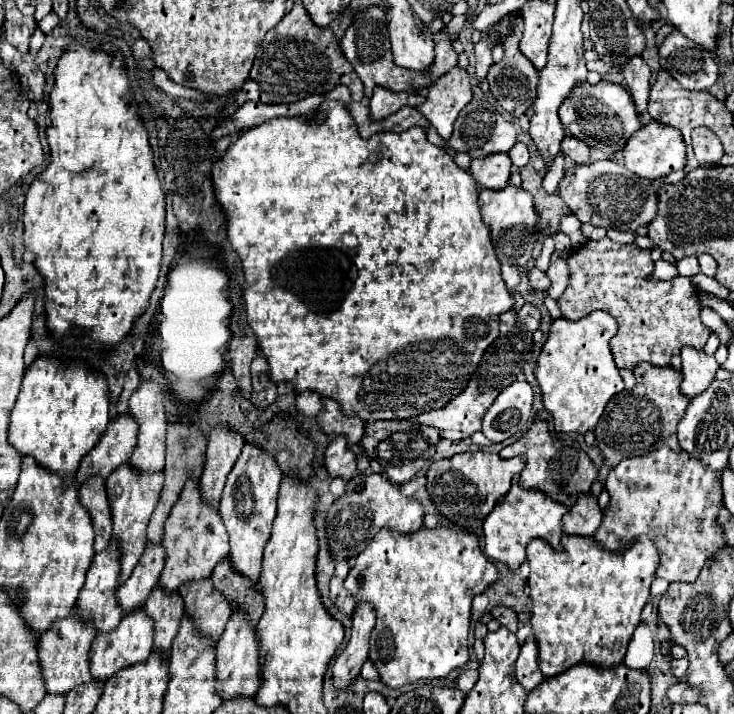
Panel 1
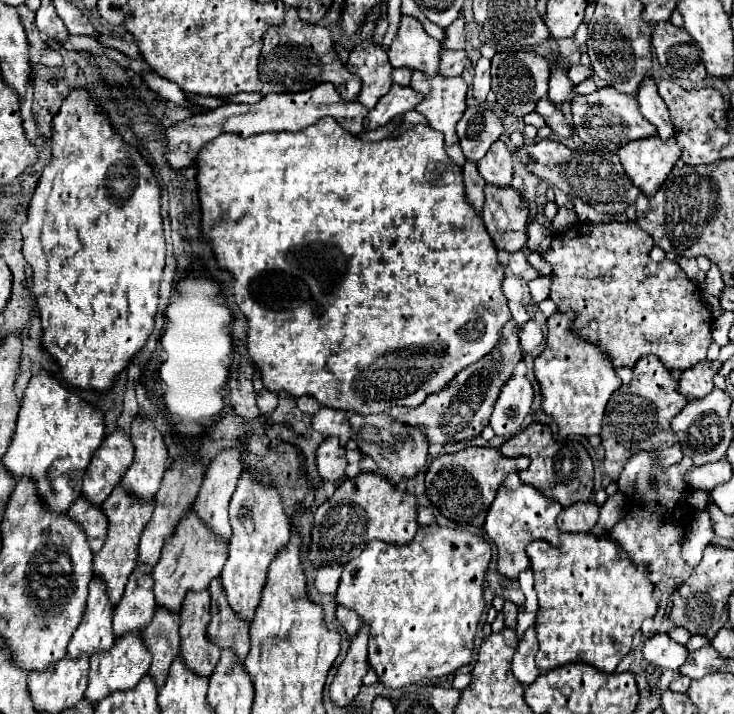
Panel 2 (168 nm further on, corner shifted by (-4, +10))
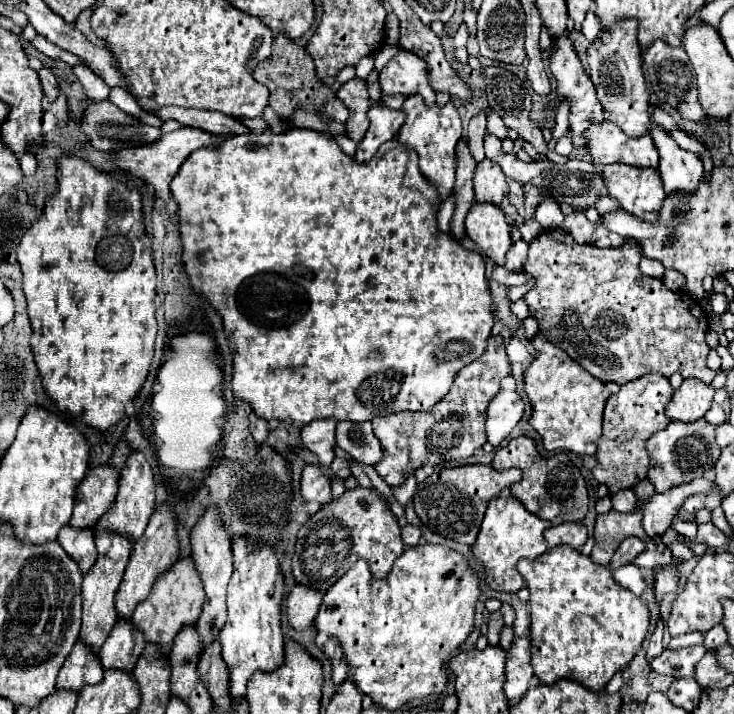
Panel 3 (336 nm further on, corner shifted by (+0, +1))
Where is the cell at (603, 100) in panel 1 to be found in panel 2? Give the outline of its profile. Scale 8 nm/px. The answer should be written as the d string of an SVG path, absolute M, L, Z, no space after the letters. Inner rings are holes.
M610 86L598 88L590 96L574 96L570 102L572 118L574 118L574 132L590 146L600 150L616 152L624 144L632 140L640 140L646 136L652 136L656 132L654 124L650 124L638 110L638 102L634 96L626 96L624 92L618 92Z

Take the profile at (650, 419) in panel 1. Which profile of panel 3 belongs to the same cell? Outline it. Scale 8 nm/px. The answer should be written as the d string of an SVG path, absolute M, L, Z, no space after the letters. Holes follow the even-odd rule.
M650 373L636 381L630 381L620 387L616 395L610 395L604 409L604 429L598 441L596 451L596 467L592 475L598 483L604 483L610 493L618 493L622 489L634 487L638 481L646 479L648 475L648 455L646 455L646 441L656 431L666 429L670 419L666 417L664 409L672 399L672 387L666 377L658 373Z

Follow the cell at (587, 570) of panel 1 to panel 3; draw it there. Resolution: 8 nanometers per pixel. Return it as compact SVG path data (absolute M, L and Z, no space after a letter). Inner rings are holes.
M554 547L538 559L518 561L518 571L524 577L530 591L530 641L532 641L532 669L542 683L556 683L560 679L572 679L590 691L598 693L612 679L614 673L624 669L634 659L636 649L648 635L648 607L628 589L618 585L608 567L594 563L570 547Z

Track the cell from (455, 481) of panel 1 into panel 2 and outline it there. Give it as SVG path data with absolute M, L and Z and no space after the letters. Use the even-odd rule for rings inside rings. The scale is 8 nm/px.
M480 446L464 448L454 454L438 456L430 462L430 466L426 470L426 494L428 494L430 502L448 520L452 520L456 524L482 526L502 480L510 472L520 472L520 470L528 468L528 464L530 464L528 456L508 458L508 456L502 456L502 452L496 448L480 448Z

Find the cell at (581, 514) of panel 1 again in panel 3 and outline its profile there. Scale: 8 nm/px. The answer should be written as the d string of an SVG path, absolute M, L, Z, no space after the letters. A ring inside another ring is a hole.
M562 523L556 527L548 527L544 533L548 547L558 547L558 545L568 545L572 549L580 549L586 539L588 539L588 531L584 527L584 523Z

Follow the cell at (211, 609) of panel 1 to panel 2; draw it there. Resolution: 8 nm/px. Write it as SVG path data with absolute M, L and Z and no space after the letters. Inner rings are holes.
M208 590L186 594L180 620L180 656L194 672L210 676L222 648L218 648L218 644L210 644L210 636L206 636L206 624L210 624Z

